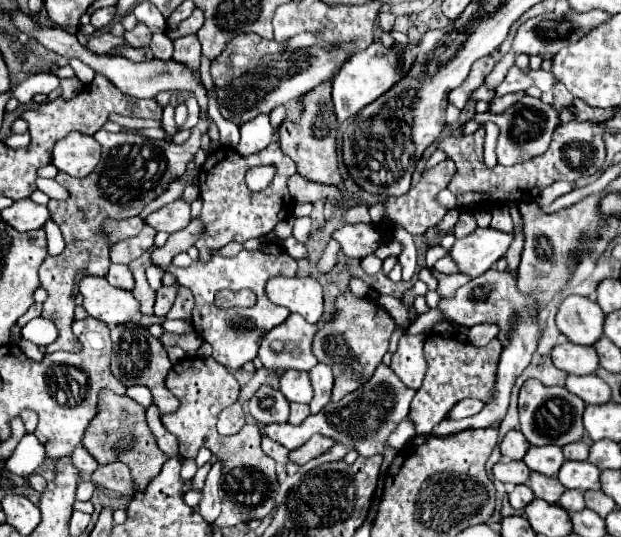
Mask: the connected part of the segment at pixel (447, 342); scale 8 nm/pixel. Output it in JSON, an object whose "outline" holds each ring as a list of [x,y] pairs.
{"outline":[[[436,333],[428,335],[426,345],[424,345],[424,357],[428,363],[428,371],[424,377],[422,387],[414,395],[412,409],[410,409],[410,419],[416,425],[418,435],[430,435],[432,427],[438,425],[450,409],[466,399],[466,397],[476,397],[484,403],[490,401],[490,389],[494,385],[494,375],[498,369],[502,345],[498,339],[492,339],[486,347],[472,347],[470,343],[460,343],[456,337],[440,337]]]}

